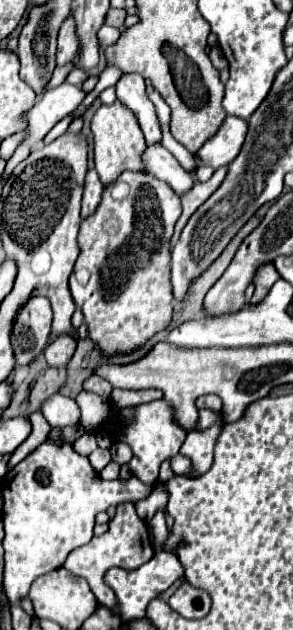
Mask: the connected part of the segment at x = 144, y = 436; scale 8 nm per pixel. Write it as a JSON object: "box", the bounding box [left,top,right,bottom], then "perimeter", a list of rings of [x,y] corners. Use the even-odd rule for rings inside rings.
{"box":[103,399,193,485],"perimeter":[[[160,399],[135,407],[135,421],[129,427],[123,427],[123,423],[117,417],[111,417],[109,423],[103,425],[103,429],[109,429],[115,433],[115,441],[125,441],[133,449],[133,459],[129,461],[131,471],[137,479],[141,479],[147,485],[153,485],[159,477],[159,467],[163,461],[171,461],[171,468],[178,476],[193,477],[191,461],[180,454],[181,445],[187,437],[187,431],[179,425],[169,403]]]}

